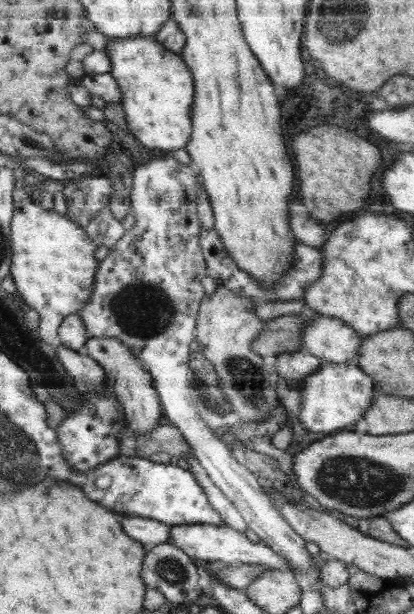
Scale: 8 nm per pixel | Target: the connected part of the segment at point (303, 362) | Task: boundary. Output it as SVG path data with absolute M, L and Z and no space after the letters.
M305 350L279 354L276 355L275 379L277 381L288 379L301 383L322 365L323 360Z

